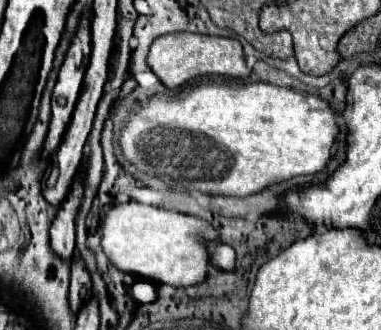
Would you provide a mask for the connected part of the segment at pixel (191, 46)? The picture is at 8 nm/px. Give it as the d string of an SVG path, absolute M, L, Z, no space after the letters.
M169 33L159 37L147 57L153 73L163 81L167 89L175 89L185 81L201 75L227 75L227 77L249 77L251 69L245 63L243 47L237 39L195 35L195 33Z

